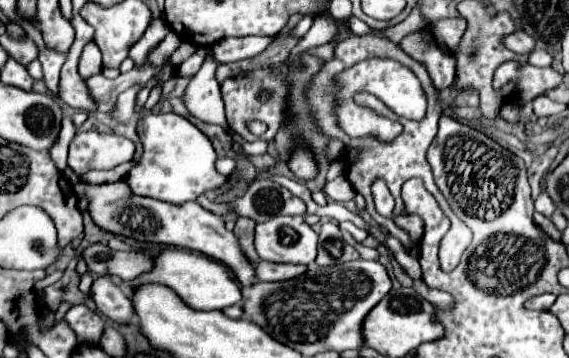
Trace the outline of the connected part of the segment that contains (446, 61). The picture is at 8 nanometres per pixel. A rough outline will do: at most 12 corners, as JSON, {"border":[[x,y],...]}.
{"border":[[408,34],[402,50],[422,62],[438,90],[454,82],[450,54],[428,34]]}

